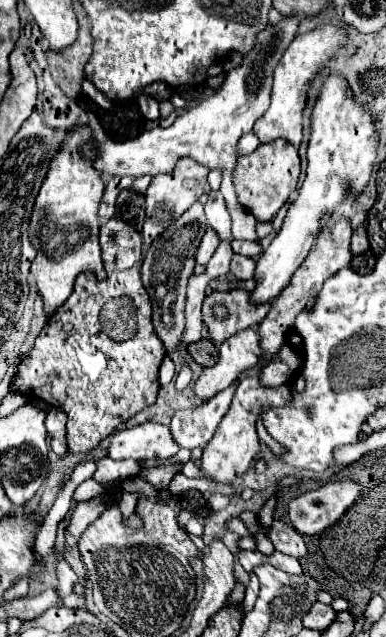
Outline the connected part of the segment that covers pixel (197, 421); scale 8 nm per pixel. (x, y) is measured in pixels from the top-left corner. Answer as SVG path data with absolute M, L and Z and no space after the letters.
M231 384L229 388L221 390L219 394L215 394L213 398L209 398L197 408L175 412L169 428L181 448L193 450L193 448L205 448L209 444L221 418L229 410L231 394L235 392L235 386L237 384Z

